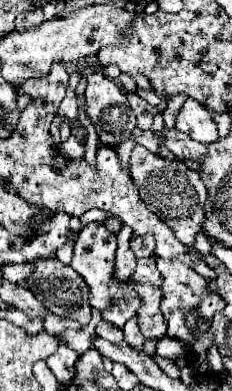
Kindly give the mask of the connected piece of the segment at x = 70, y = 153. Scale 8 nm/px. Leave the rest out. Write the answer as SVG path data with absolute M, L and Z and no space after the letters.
M70 136L64 144L60 144L60 152L64 154L64 158L76 160L76 158L82 158L82 156L84 156L84 146L78 144L74 136Z

